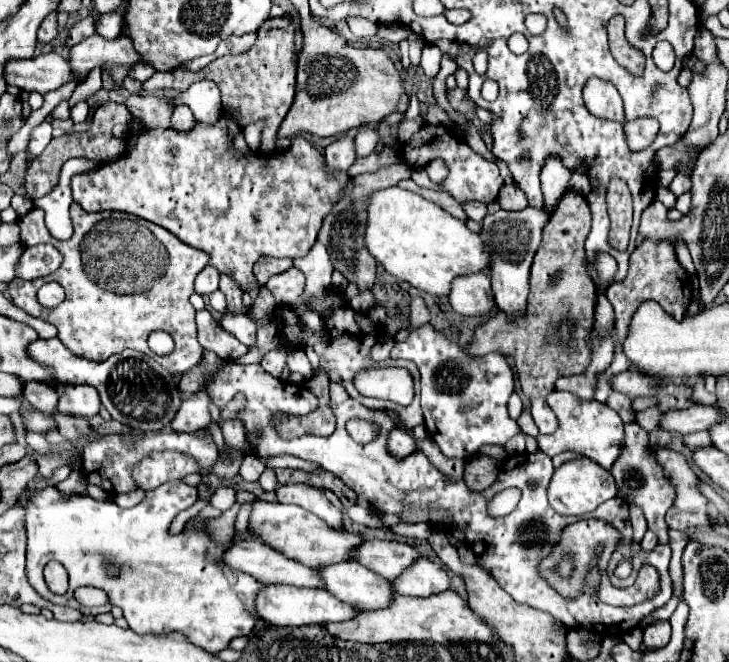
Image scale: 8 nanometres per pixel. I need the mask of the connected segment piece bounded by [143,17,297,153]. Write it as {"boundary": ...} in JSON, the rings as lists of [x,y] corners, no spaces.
{"boundary":[[[285,17],[269,19],[257,31],[257,41],[247,51],[247,55],[235,55],[235,61],[213,61],[205,69],[191,73],[185,69],[175,69],[171,73],[155,73],[143,83],[143,89],[175,89],[185,91],[191,83],[201,79],[211,79],[221,91],[221,101],[225,107],[233,109],[241,125],[265,119],[265,129],[261,135],[261,153],[275,149],[275,137],[279,125],[283,123],[295,95],[295,49],[293,49],[293,23]]]}

